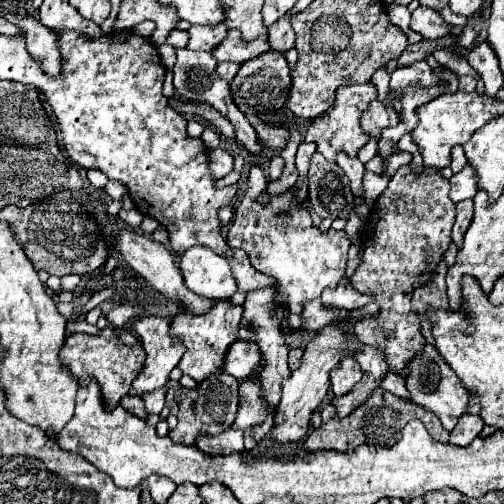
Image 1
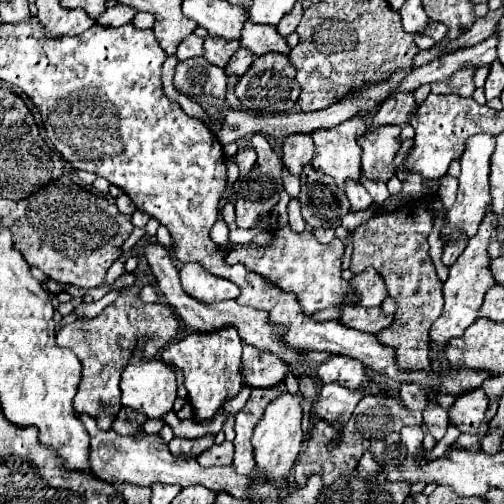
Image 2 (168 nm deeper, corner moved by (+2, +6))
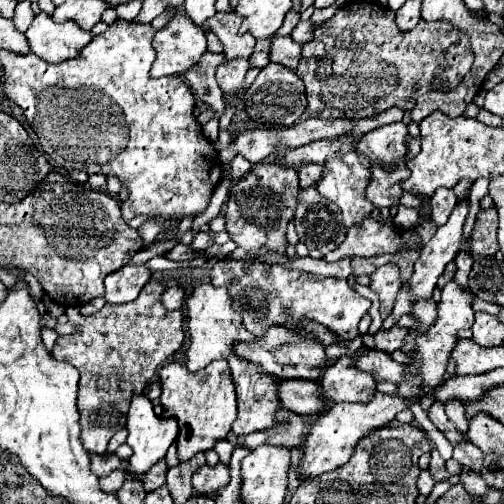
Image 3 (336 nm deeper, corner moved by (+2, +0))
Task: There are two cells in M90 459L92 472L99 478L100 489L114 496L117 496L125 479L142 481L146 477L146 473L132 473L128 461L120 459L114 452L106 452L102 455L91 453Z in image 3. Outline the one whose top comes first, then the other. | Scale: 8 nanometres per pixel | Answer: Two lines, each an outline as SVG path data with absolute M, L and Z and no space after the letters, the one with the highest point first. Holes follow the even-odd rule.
M106 452L102 455L98 453L91 453L90 459L92 472L95 473L98 478L111 475L113 471L117 470L122 470L124 476L129 479L138 479L139 481L142 481L146 477L146 473L132 473L131 469L128 466L128 461L120 459L120 457L118 457L118 455L116 455L116 453L114 452Z
M122 470L113 471L111 475L99 478L99 487L102 491L105 491L105 493L117 496L125 479L127 479L127 477L124 476Z

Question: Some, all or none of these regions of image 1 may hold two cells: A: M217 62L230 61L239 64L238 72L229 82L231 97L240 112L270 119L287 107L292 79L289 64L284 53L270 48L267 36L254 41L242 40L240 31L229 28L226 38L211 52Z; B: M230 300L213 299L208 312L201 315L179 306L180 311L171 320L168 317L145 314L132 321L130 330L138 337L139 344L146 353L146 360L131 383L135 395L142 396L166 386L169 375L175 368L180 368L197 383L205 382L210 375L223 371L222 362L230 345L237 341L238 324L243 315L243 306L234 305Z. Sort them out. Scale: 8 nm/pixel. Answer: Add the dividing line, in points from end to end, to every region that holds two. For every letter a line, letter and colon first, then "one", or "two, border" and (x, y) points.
A: two, border (271, 48), (255, 56), (239, 64)
B: two, border (171, 320), (170, 332), (186, 349), (181, 355), (177, 367)

